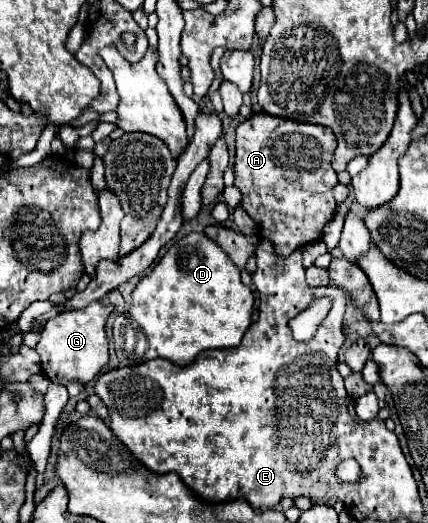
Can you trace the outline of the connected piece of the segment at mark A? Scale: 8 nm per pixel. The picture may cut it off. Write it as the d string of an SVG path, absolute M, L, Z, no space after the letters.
M264 111L236 127L234 185L242 191L242 209L260 225L260 237L274 243L278 257L320 241L322 227L334 217L332 189L338 185L330 165L334 149L336 135L332 129L276 119Z

